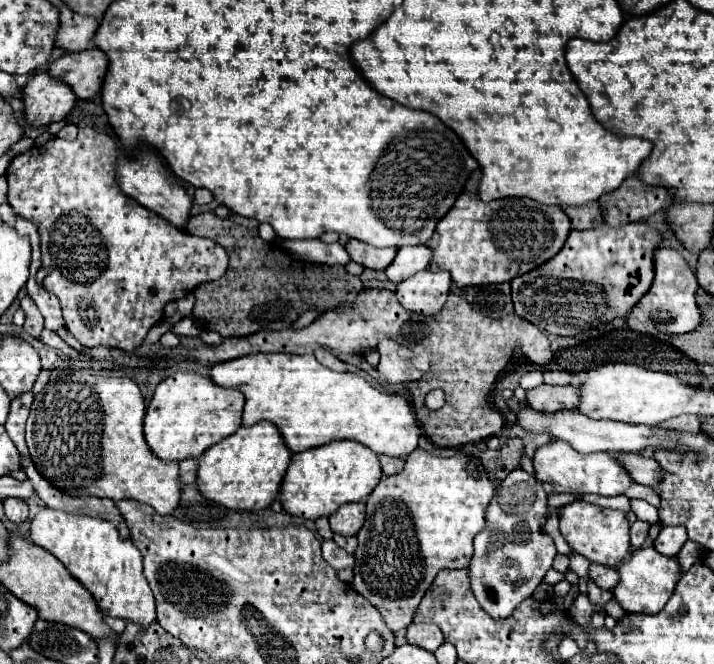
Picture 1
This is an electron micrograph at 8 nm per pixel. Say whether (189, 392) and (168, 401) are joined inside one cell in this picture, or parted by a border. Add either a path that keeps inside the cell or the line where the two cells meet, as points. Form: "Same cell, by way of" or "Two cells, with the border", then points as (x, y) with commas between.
Same cell, by way of (179, 393)

